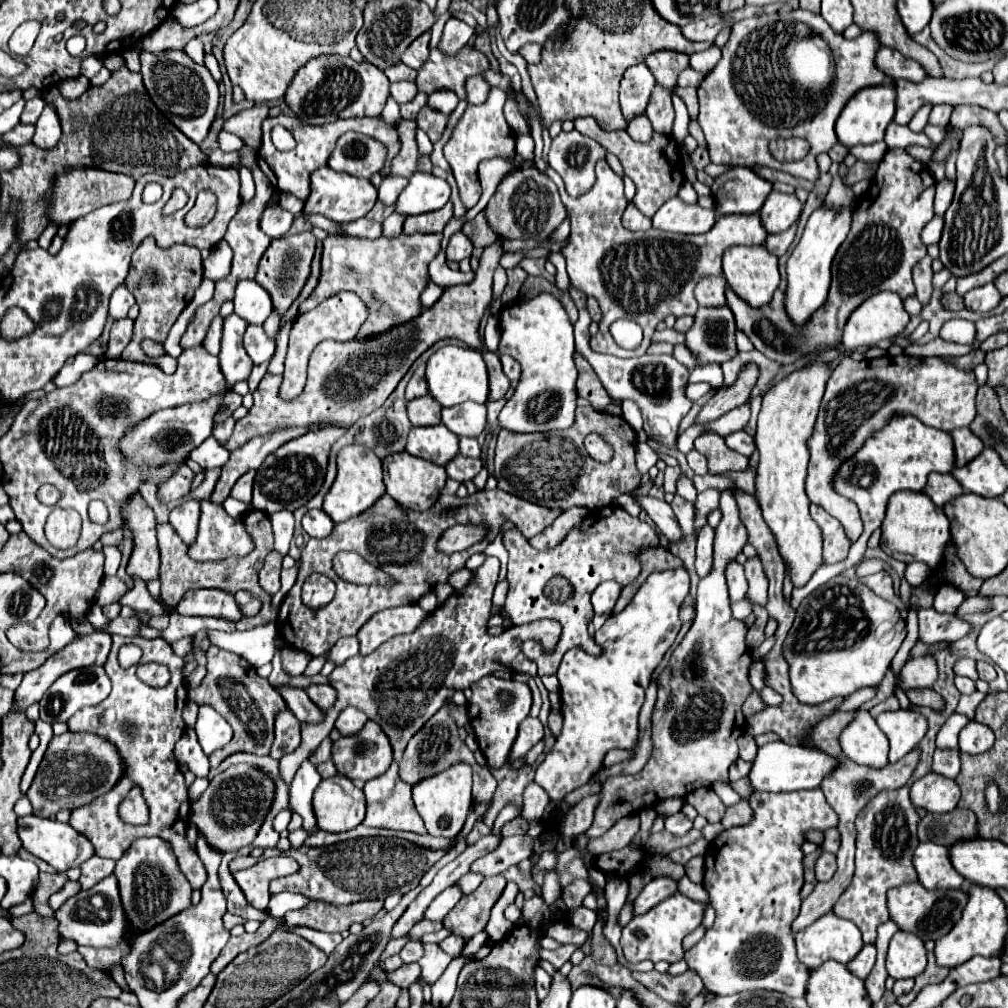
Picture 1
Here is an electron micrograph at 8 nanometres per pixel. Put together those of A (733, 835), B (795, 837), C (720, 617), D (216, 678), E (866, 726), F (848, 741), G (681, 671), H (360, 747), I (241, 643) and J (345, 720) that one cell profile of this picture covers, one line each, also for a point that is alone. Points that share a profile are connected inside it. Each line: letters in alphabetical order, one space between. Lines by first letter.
A B
C G
D
E F
H
I
J

